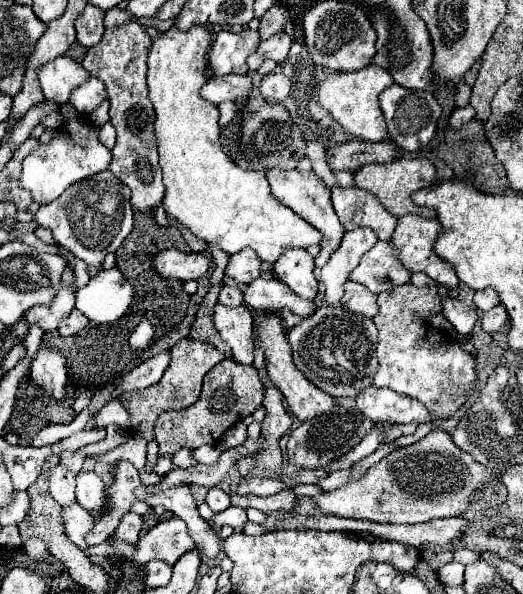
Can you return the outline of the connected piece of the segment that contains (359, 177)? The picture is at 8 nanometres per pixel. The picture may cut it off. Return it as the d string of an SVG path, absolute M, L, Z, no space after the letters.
M400 157L392 163L368 163L354 171L354 183L356 183L356 187L370 191L384 205L384 209L388 213L392 213L394 217L402 217L406 213L414 213L414 215L428 217L428 219L436 217L436 211L432 211L428 207L418 207L410 197L416 189L424 189L424 187L430 187L436 183L436 169L428 159Z

